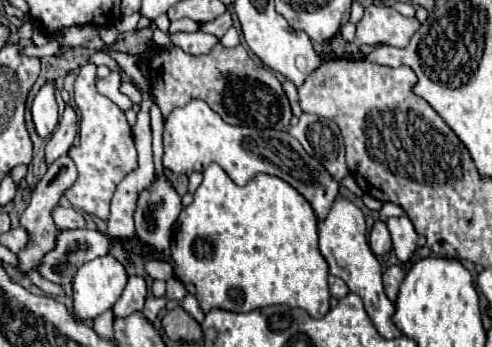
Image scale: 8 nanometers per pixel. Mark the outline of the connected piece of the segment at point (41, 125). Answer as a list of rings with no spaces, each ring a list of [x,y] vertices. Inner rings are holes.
[[[54,82],[40,88],[32,104],[32,120],[40,138],[48,138],[58,124],[58,106],[54,98]]]

